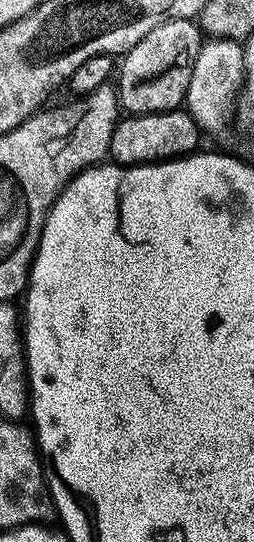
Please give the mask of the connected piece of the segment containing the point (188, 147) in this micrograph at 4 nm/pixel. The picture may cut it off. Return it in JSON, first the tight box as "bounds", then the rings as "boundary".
{"bounds":[108,107,201,165],"boundary":[[[184,107],[162,110],[160,113],[128,115],[117,120],[108,157],[117,165],[151,165],[157,161],[171,161],[173,157],[187,157],[197,152],[201,148],[200,136],[200,124]]]}

